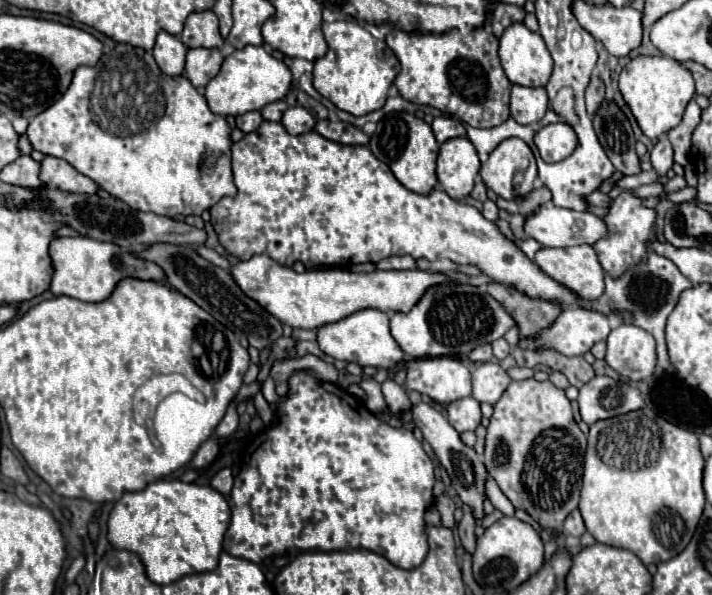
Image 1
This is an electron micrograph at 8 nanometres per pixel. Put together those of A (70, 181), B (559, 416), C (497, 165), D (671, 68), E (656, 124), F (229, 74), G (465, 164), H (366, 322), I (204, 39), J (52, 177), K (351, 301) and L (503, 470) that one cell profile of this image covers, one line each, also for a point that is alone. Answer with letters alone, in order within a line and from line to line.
A J
B L
C
D E
F
G
H
I
K

